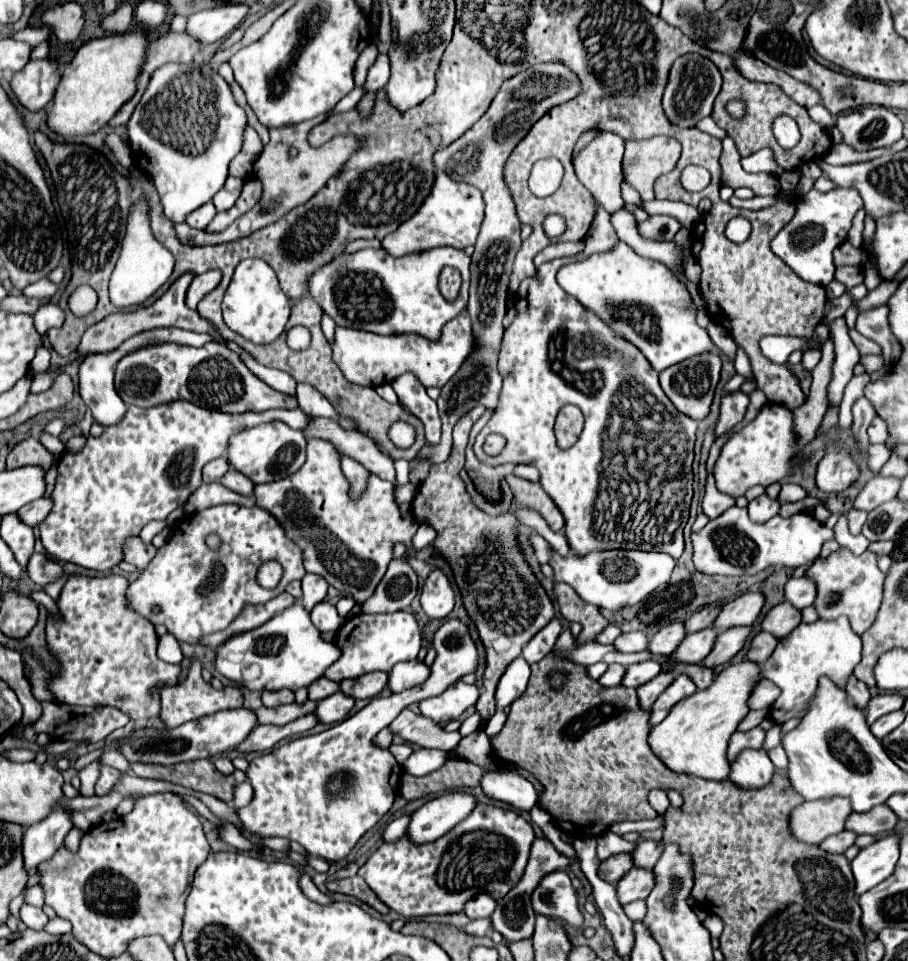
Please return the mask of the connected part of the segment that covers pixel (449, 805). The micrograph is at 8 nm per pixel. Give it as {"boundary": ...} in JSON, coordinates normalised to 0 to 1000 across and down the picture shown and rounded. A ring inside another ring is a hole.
{"boundary":[[[489,825],[452,848],[449,873],[454,877],[474,877],[491,869],[498,861],[511,854],[524,840],[524,831],[515,825]]]}

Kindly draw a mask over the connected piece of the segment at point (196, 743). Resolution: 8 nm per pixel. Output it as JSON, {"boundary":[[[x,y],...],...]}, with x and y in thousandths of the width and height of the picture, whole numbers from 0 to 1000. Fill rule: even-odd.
{"boundary":[[[267,736],[256,740],[240,740],[238,744],[227,744],[225,748],[216,748],[211,752],[203,752],[194,759],[170,759],[156,757],[148,759],[145,765],[137,771],[128,771],[128,779],[143,792],[143,794],[172,794],[172,796],[194,796],[200,792],[216,792],[216,790],[231,790],[240,788],[249,781],[256,781],[271,765],[282,757],[282,744]]]}

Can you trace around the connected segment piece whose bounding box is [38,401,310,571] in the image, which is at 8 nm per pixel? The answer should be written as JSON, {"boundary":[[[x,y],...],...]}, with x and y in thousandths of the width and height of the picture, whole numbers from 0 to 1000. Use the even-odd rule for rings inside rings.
{"boundary":[[[189,417],[185,421],[172,421],[167,426],[141,424],[137,436],[130,442],[117,444],[110,455],[97,455],[95,463],[79,471],[70,469],[64,478],[64,496],[57,519],[57,532],[51,536],[48,544],[44,544],[44,563],[53,578],[90,588],[95,592],[119,594],[134,584],[134,565],[143,557],[152,557],[156,548],[167,540],[183,540],[194,528],[198,528],[207,515],[222,503],[222,486],[249,471],[251,457],[258,451],[282,444],[286,440],[311,438],[322,446],[335,446],[341,438],[330,426],[300,426],[300,428],[271,428],[264,432],[229,428],[216,424],[207,417]]]}

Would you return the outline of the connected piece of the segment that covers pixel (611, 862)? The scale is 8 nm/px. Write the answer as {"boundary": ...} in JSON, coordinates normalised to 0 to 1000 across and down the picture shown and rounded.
{"boundary":[[[683,888],[683,890],[674,890],[667,896],[663,896],[659,902],[659,908],[661,908],[661,915],[670,919],[681,919],[681,915],[685,915],[685,911],[692,908],[694,902],[696,902],[694,888]]]}

